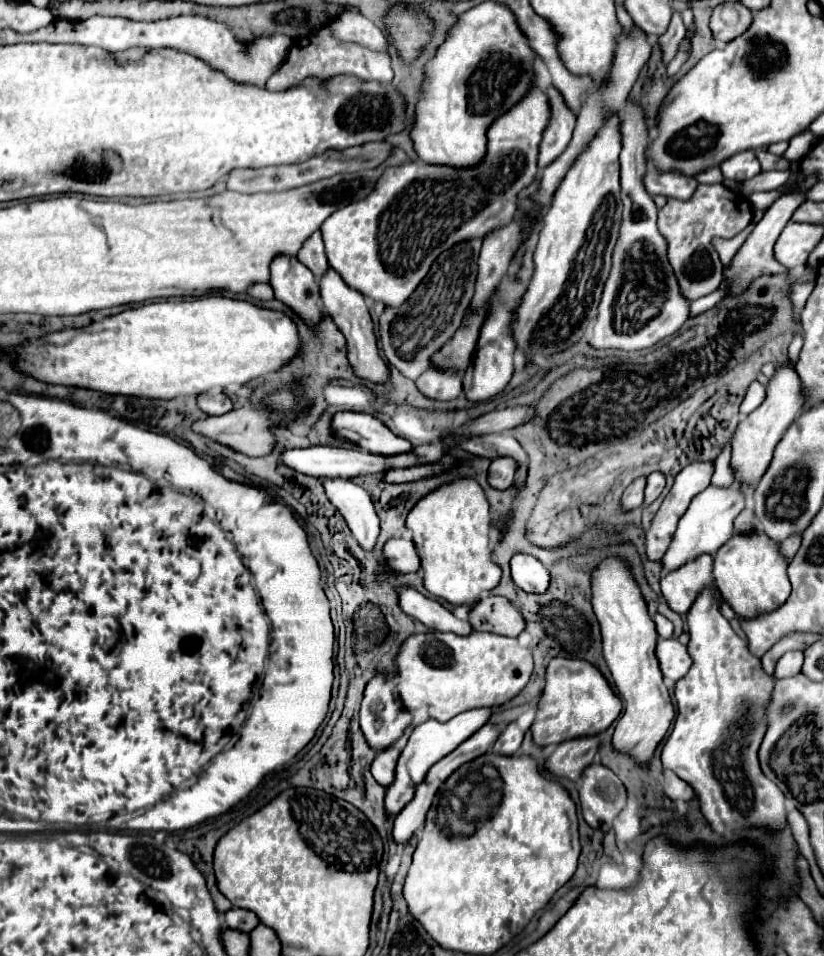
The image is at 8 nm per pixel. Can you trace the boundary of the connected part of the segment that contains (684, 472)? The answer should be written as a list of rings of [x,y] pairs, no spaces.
[[[695,461],[695,463],[689,463],[687,467],[683,467],[679,471],[679,475],[675,477],[675,483],[673,483],[669,495],[665,497],[665,501],[661,503],[661,509],[657,511],[657,515],[653,519],[651,529],[647,529],[647,557],[649,559],[653,559],[653,561],[661,561],[663,559],[663,555],[667,553],[667,547],[673,541],[673,535],[677,531],[677,523],[679,523],[681,515],[687,511],[691,499],[711,483],[713,471],[715,471],[713,461]]]

